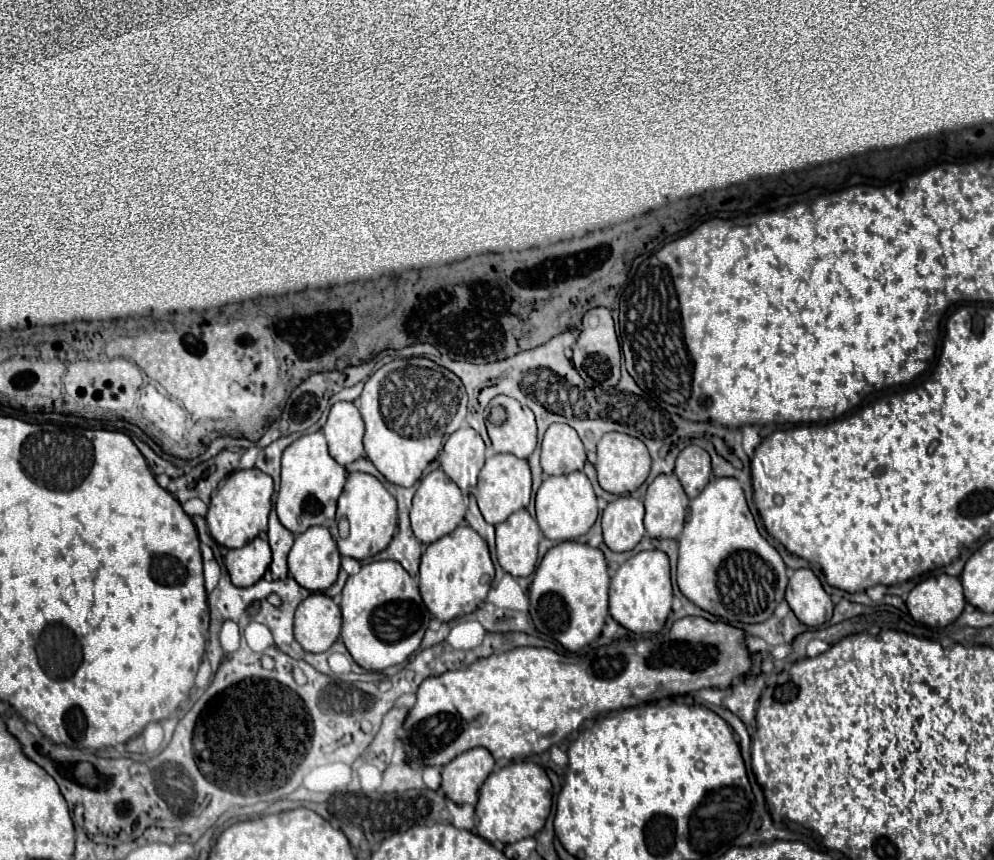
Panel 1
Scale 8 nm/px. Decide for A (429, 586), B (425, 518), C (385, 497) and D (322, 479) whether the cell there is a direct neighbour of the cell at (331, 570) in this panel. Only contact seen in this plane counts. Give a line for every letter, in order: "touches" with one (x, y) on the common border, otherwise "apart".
A: apart
B: apart
C: touches (336, 543)
D: touches (310, 526)

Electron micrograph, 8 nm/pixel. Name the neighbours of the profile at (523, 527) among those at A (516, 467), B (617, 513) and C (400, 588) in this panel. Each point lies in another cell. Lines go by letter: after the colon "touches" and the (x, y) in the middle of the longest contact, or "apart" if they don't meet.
A: touches (510, 514)
B: apart
C: apart

